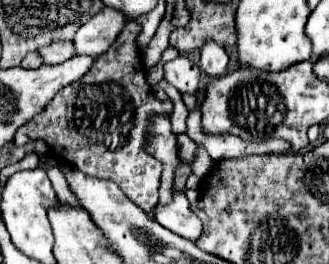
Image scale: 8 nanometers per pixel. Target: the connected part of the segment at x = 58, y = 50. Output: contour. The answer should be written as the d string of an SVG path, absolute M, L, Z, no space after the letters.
M58 40L46 48L40 48L38 54L46 60L46 64L58 64L74 56L74 42L72 40Z

